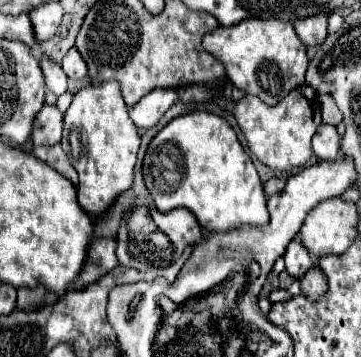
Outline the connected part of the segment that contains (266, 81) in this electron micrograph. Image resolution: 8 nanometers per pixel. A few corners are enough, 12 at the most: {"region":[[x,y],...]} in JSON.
{"region":[[287,21],[217,27],[203,49],[267,105],[305,85],[307,47]]}

